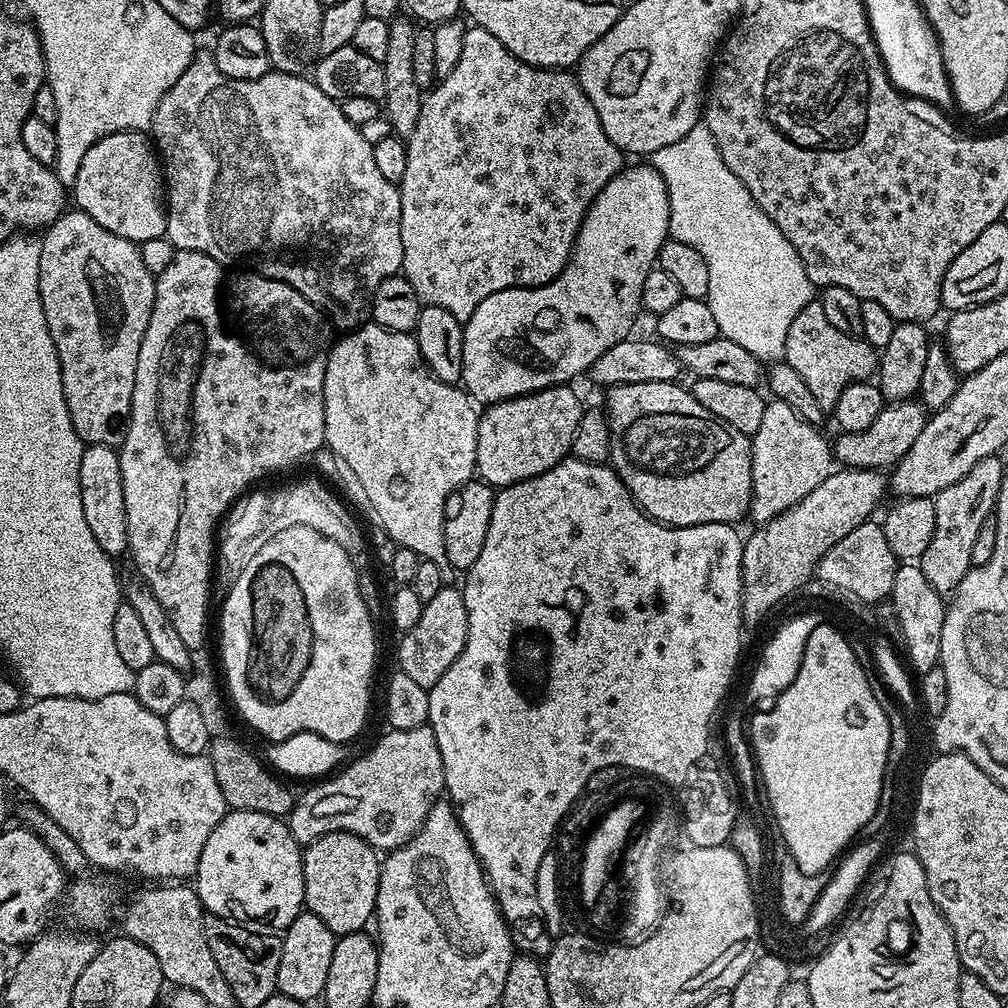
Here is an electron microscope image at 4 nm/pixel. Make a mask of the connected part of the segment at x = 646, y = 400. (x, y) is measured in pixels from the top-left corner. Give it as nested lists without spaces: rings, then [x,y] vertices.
[[[634,382],[633,384],[614,384],[607,389],[608,429],[610,430],[610,466],[622,478],[622,482],[628,487],[628,493],[636,500],[636,504],[652,520],[659,524],[670,524],[673,528],[685,528],[686,526],[698,526],[699,524],[731,524],[739,525],[743,516],[749,515],[748,507],[752,501],[752,442],[749,436],[742,434],[742,430],[734,430],[722,418],[714,418],[698,398],[694,398],[687,387],[679,388],[676,382]]]

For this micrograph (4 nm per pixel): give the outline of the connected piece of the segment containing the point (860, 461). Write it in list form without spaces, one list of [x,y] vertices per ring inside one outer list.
[[[911,398],[896,403],[885,403],[884,409],[866,426],[866,430],[840,432],[834,440],[834,456],[845,468],[875,468],[888,470],[914,446],[918,434],[922,434],[926,419],[926,409],[919,399]]]

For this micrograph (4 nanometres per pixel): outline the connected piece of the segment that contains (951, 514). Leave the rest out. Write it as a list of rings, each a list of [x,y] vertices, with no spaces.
[[[999,455],[982,458],[982,462],[966,474],[966,478],[958,478],[954,486],[946,486],[946,490],[934,497],[934,538],[930,538],[930,546],[926,546],[918,563],[922,574],[926,574],[926,582],[930,582],[940,596],[951,597],[962,578],[966,578],[974,566],[970,554],[974,550],[978,530],[982,530],[984,523],[993,515],[1000,483],[1006,475],[1006,468],[1000,459]]]

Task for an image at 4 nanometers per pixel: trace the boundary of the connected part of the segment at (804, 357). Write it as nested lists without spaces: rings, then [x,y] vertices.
[[[818,302],[808,304],[798,310],[798,318],[790,322],[790,334],[786,334],[784,360],[794,370],[798,370],[802,382],[810,389],[810,394],[826,410],[835,409],[838,398],[846,386],[868,380],[877,371],[878,352],[871,348],[859,335],[851,336],[835,326],[830,326],[826,313]]]

